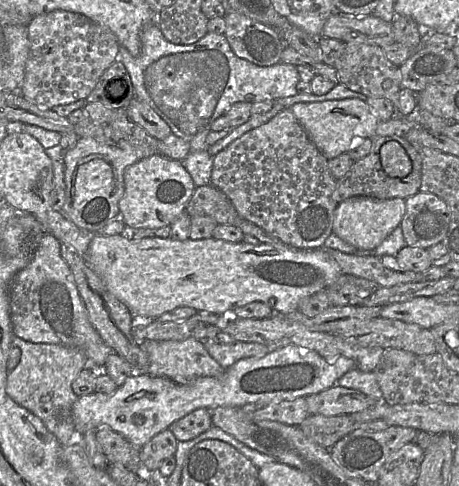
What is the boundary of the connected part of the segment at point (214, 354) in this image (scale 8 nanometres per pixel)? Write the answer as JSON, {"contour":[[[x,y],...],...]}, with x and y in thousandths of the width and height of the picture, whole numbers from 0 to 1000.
{"contour":[[[458,700],[436,702],[442,704],[455,730],[490,761],[521,741],[571,737],[586,726],[586,716],[564,706],[514,702],[508,708],[484,710]]]}

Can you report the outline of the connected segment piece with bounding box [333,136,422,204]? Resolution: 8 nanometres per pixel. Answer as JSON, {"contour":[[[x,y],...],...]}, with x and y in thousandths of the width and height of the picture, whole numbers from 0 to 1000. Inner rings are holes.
{"contour":[[[869,280],[815,282],[808,311],[795,323],[773,331],[763,350],[741,368],[734,370],[732,391],[725,409],[739,420],[741,416],[773,403],[795,403],[815,409],[885,409],[904,401],[915,391],[917,381],[919,325],[915,315],[882,286]],[[845,290],[865,290],[891,319],[898,333],[895,354],[878,366],[847,364],[834,350],[828,331],[828,307]]]}

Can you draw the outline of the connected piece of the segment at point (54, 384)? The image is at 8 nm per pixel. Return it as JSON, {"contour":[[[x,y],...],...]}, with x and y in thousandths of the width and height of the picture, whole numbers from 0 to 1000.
{"contour":[[[33,689],[26,712],[44,718],[39,751],[17,767],[11,805],[50,840],[81,856],[139,920],[168,903],[157,840],[170,815],[157,802],[157,786],[172,767],[196,753],[185,728],[157,714],[126,708],[70,706]]]}

